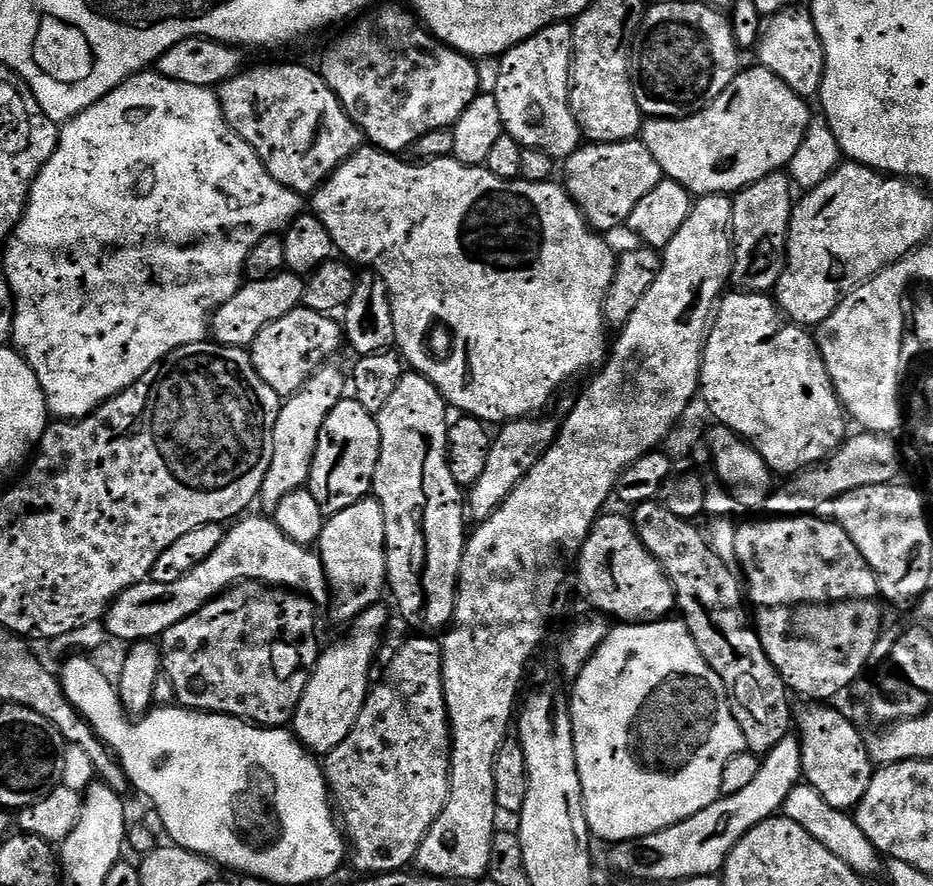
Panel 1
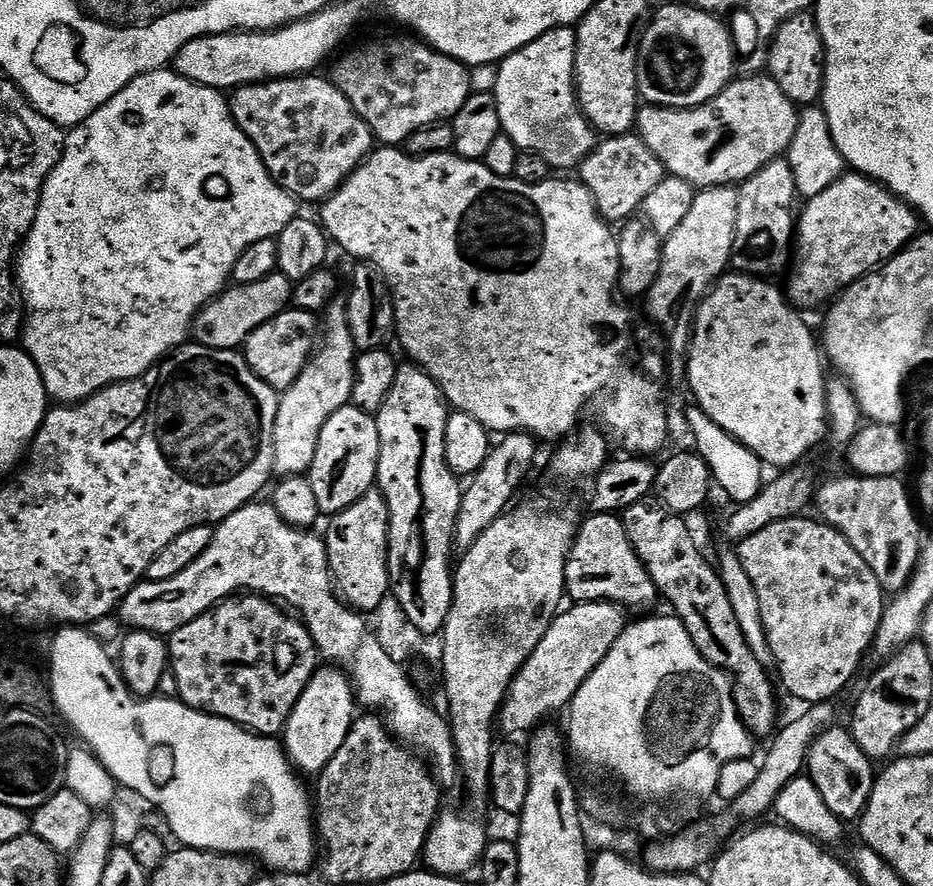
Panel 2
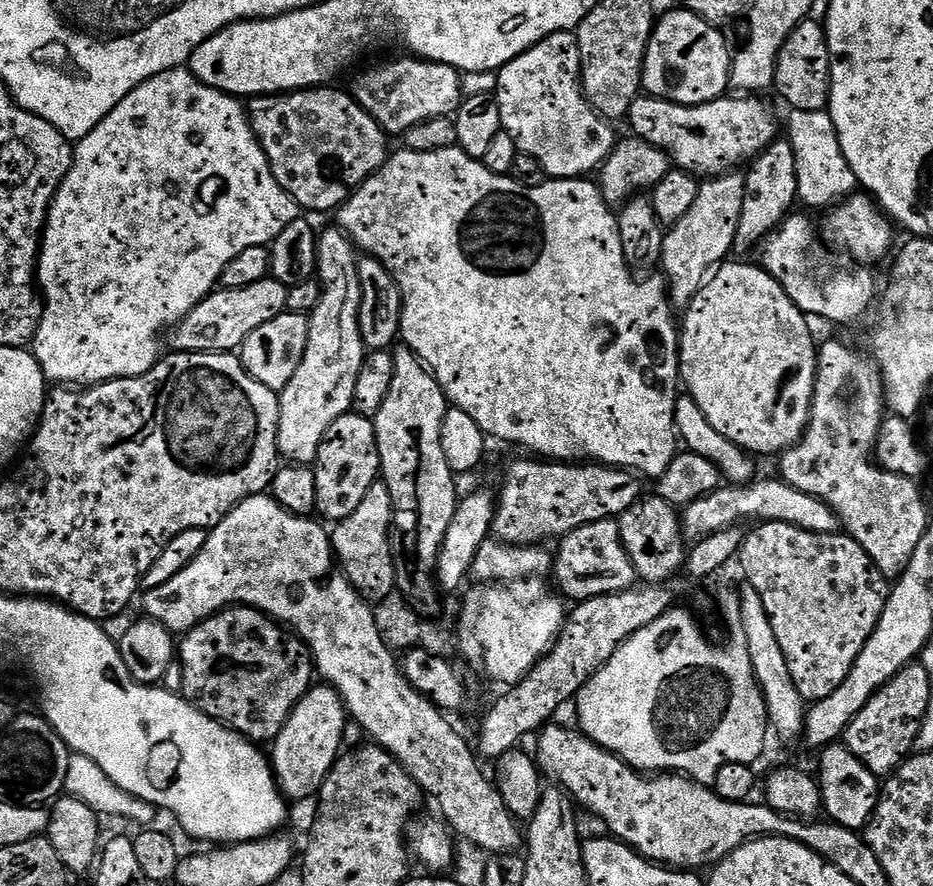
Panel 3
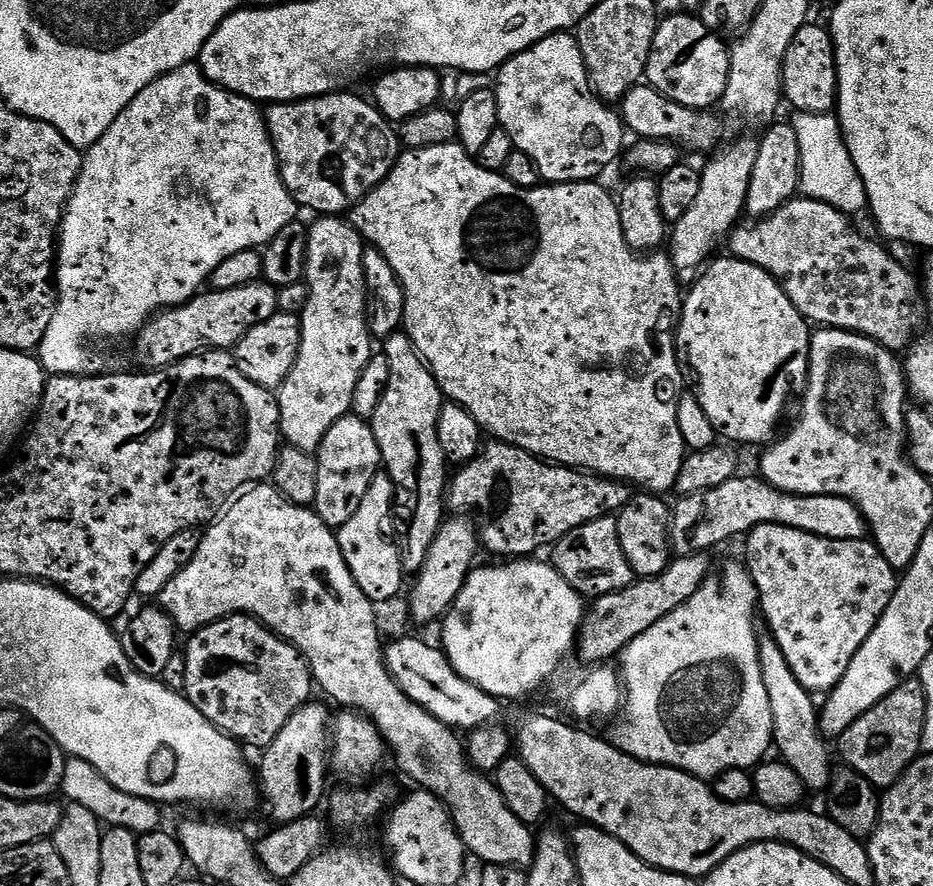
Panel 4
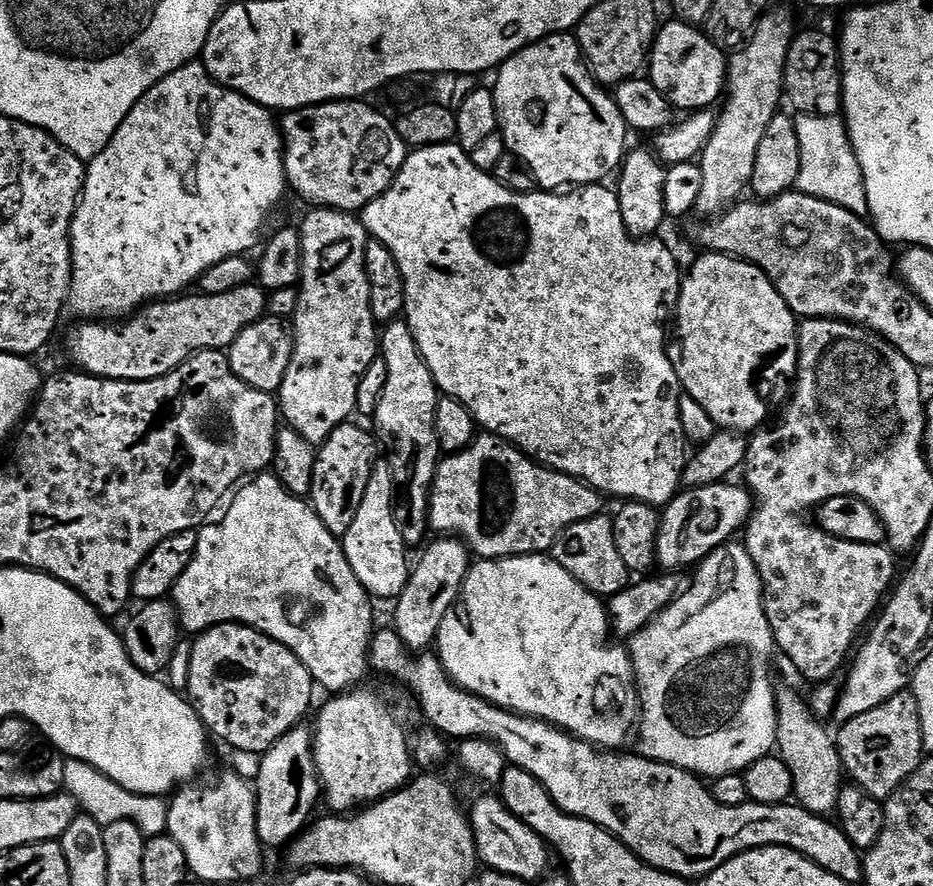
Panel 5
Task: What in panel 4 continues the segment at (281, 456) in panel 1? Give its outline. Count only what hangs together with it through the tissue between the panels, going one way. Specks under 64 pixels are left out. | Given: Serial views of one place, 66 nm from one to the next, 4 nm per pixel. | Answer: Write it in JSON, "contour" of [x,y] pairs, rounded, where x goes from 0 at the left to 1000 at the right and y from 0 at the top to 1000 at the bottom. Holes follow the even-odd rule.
{"contour":[[[343,244],[333,249],[330,260],[330,290],[326,306],[330,323],[330,340],[322,353],[322,394],[315,418],[298,439],[300,457],[300,491],[312,505],[340,511],[349,494],[349,485],[377,463],[379,436],[392,418],[392,409],[401,400],[401,381],[394,376],[390,358],[390,282],[392,272],[385,260],[364,244]]]}

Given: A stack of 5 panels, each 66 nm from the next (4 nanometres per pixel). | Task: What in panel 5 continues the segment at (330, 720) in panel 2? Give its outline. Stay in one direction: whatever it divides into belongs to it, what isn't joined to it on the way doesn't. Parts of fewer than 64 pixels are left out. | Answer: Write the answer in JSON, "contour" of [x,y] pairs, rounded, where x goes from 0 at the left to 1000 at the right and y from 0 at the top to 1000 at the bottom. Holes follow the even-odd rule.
{"contour":[[[326,821],[313,822],[278,854],[279,868],[274,871],[274,880],[272,879],[274,941],[280,954],[288,958],[316,948],[331,929],[335,920],[333,916],[339,912],[339,903],[341,907],[345,898],[334,845],[337,826],[333,821]]]}

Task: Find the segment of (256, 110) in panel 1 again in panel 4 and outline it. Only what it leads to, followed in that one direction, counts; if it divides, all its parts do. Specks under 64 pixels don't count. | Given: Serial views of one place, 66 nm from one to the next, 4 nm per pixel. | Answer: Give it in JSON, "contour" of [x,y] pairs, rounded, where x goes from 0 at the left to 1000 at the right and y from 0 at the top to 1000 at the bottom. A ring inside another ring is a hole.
{"contour":[[[365,102],[348,108],[333,108],[327,113],[312,113],[305,117],[288,117],[283,138],[296,170],[300,200],[323,236],[331,235],[343,244],[364,244],[376,240],[397,214],[401,214],[418,196],[431,170],[421,137],[415,135],[398,112],[380,108],[380,103]]]}

